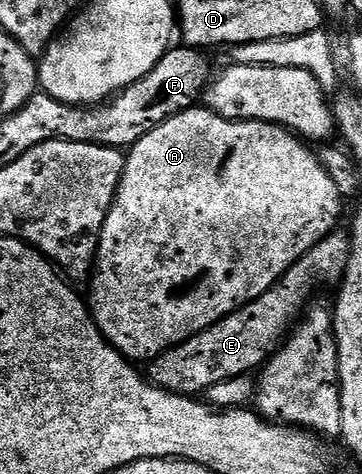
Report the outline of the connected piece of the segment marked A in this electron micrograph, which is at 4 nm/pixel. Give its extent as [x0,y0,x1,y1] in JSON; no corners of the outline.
[89,105,345,361]

